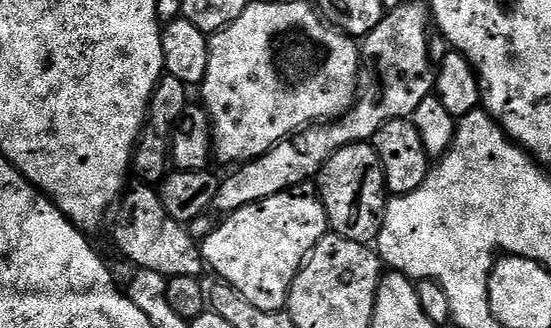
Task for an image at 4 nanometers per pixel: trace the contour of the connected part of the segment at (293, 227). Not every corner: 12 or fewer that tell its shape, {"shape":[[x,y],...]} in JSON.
{"shape":[[282,191],[201,240],[257,309],[286,308],[324,235],[318,194]]}

